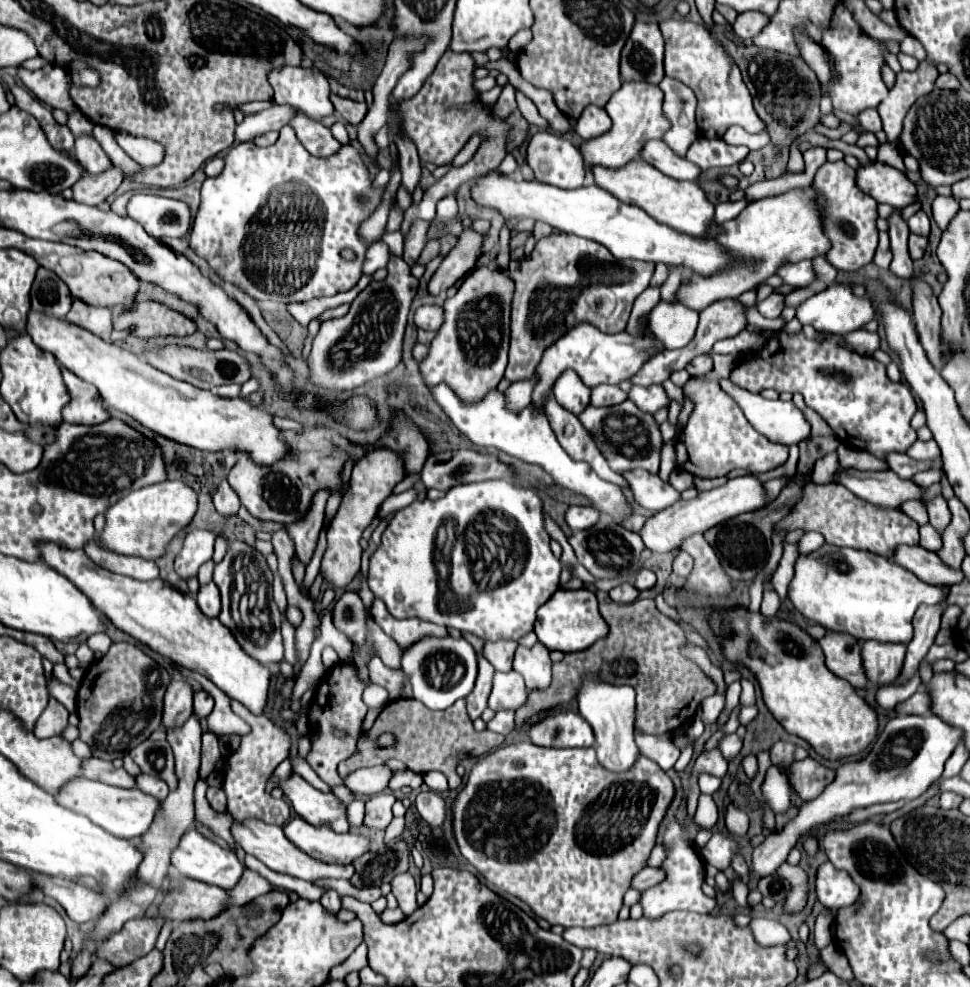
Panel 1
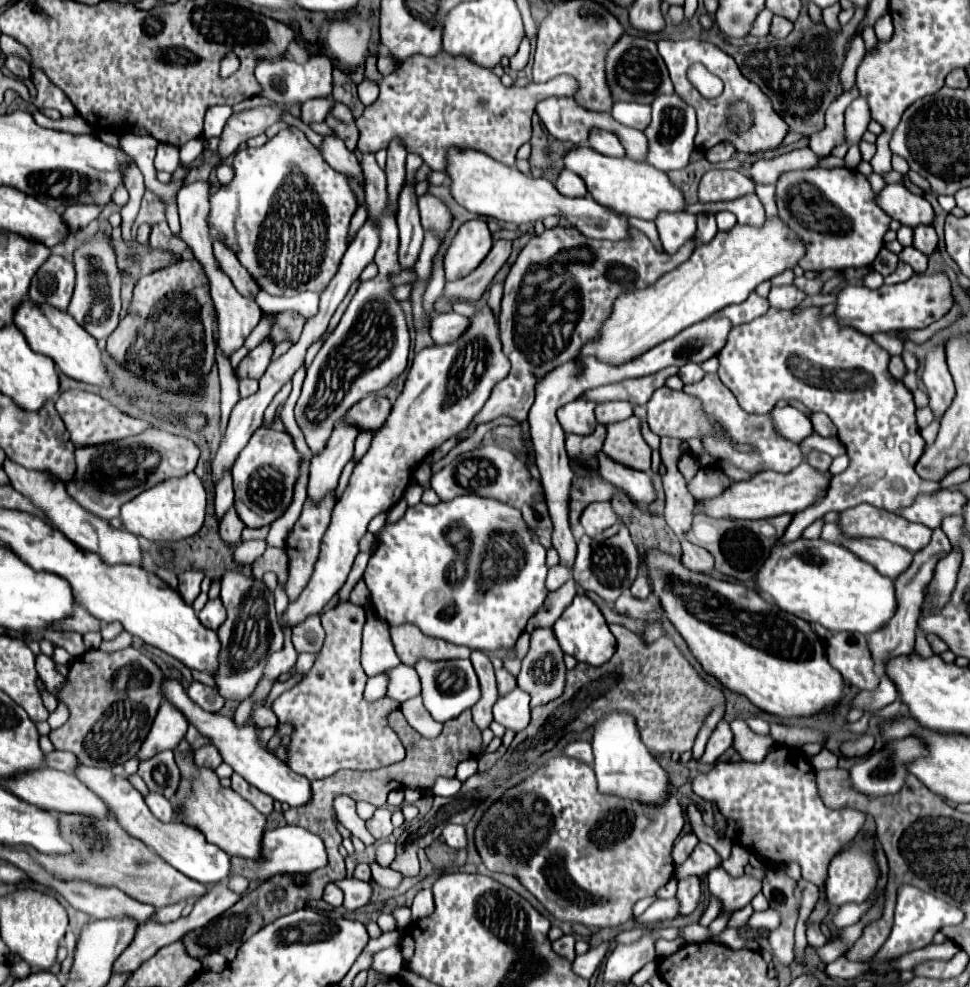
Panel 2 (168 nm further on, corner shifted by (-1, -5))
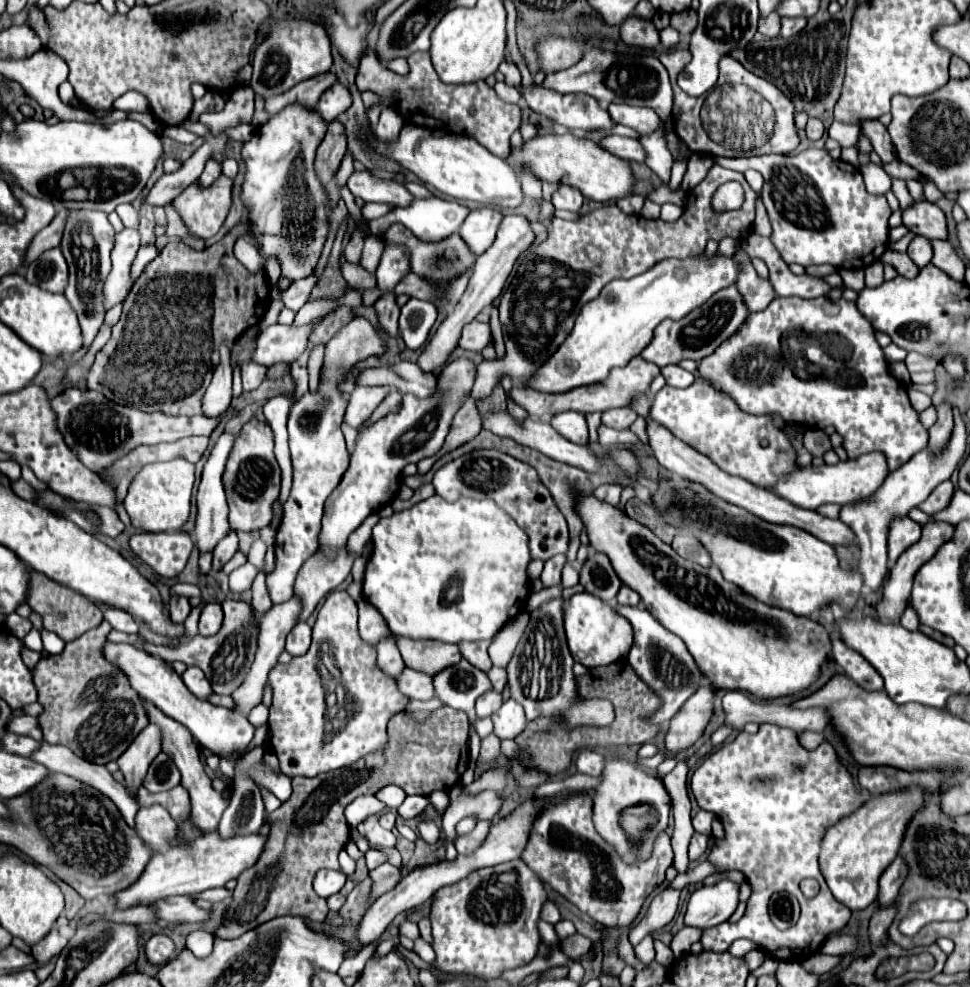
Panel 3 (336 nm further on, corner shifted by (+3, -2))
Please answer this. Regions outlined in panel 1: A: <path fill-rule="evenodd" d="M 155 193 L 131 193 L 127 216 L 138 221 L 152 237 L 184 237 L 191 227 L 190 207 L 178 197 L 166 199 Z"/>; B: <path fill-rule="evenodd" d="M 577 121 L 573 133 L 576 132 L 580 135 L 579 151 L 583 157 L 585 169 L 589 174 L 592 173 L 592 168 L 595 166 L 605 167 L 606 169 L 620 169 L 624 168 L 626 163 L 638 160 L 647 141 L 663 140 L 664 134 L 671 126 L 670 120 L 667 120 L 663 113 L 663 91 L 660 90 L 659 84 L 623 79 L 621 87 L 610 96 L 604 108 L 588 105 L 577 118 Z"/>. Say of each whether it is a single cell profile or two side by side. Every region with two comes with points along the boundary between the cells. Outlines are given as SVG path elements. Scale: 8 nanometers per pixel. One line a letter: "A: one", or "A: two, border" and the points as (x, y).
A: one
B: two, border (604, 108), (611, 120), (609, 129), (598, 136), (580, 141)

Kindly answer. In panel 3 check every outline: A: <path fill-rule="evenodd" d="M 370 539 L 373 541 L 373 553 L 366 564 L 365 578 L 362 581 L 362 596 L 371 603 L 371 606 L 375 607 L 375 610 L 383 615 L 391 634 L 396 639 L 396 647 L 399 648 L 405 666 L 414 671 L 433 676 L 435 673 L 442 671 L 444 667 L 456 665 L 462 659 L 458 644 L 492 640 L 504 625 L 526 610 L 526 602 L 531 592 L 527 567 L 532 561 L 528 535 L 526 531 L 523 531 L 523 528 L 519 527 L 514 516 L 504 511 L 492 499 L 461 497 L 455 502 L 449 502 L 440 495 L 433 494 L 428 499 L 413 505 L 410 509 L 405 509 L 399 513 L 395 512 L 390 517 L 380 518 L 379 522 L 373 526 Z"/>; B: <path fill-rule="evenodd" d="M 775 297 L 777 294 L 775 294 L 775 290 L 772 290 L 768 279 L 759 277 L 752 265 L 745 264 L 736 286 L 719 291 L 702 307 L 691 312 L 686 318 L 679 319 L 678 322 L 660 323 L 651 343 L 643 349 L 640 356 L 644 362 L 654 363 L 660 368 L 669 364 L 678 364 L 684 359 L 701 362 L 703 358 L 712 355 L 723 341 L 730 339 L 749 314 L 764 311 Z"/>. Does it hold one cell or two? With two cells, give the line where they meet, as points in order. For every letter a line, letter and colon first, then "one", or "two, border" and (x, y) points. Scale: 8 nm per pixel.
A: two, border (394, 636), (401, 634), (415, 639), (435, 639), (457, 644)
B: two, border (736, 286), (735, 288), (740, 294), (743, 306), (749, 313)

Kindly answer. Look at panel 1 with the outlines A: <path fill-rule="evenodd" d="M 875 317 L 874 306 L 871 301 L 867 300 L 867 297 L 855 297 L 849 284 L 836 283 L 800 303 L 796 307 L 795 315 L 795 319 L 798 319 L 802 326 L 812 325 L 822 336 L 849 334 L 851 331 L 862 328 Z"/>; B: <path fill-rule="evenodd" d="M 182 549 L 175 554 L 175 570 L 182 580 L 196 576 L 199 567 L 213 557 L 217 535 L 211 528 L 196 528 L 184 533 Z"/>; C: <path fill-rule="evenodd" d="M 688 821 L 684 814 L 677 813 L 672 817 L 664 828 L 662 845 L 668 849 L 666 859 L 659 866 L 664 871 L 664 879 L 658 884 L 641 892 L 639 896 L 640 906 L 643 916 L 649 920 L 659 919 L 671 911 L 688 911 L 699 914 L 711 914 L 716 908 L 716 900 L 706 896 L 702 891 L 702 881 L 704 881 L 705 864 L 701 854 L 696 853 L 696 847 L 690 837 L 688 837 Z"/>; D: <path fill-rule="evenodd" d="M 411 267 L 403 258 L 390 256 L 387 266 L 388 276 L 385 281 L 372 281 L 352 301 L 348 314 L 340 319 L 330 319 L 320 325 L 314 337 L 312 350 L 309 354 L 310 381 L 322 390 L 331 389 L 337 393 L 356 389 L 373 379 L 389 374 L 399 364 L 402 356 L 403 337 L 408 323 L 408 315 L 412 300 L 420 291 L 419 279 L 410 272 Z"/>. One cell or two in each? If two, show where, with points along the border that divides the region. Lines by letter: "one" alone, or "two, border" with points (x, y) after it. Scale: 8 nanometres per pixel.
A: one
B: one
C: one
D: one

